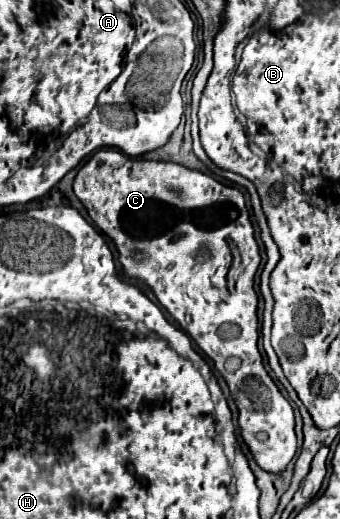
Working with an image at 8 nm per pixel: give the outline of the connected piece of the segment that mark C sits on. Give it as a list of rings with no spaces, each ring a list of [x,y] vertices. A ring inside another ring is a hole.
[[[98,150],[78,170],[74,178],[74,192],[88,210],[92,222],[116,244],[124,274],[140,278],[146,286],[150,286],[158,302],[170,312],[180,328],[188,332],[200,350],[214,360],[216,370],[230,384],[232,398],[238,406],[240,436],[252,452],[256,464],[270,474],[282,474],[294,458],[298,446],[294,434],[294,414],[292,406],[266,372],[258,350],[258,292],[254,288],[254,276],[262,258],[240,188],[226,186],[208,174],[176,162],[136,160],[114,150]],[[134,246],[146,254],[144,262],[132,260]]]

